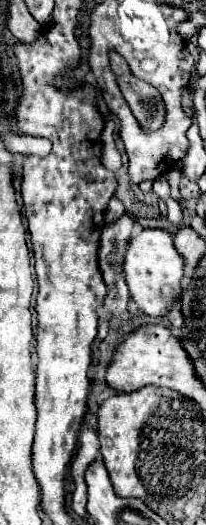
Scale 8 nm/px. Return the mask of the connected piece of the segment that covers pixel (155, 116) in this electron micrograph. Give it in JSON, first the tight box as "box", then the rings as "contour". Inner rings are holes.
{"box":[111,53,165,133],"contour":[[[113,53],[111,67],[115,69],[121,93],[125,97],[125,101],[129,103],[133,115],[137,117],[141,129],[145,129],[145,133],[159,129],[165,123],[165,103],[161,101],[161,95],[157,93],[157,89],[153,89],[153,85],[137,79],[137,77],[129,75],[125,61],[117,53]]]}

